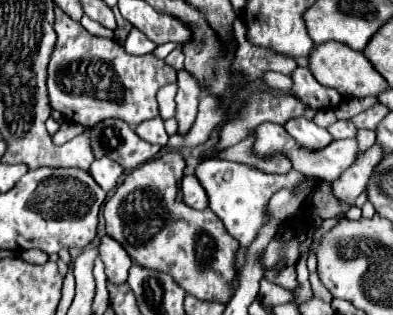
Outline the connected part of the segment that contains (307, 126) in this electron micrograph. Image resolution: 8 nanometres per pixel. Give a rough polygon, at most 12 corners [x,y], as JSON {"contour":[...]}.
{"contour":[[305,118],[289,120],[285,130],[303,150],[331,144],[331,134]]}

